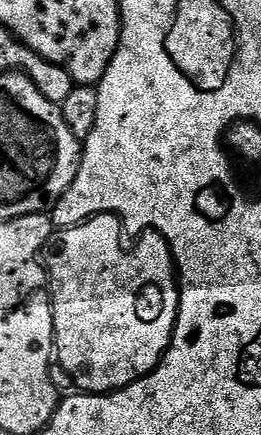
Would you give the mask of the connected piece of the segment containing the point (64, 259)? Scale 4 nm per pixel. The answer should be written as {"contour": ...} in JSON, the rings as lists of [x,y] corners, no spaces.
{"contour":[[[97,214],[85,222],[75,226],[65,226],[56,229],[45,247],[45,269],[51,291],[51,311],[53,312],[53,328],[55,329],[54,357],[57,366],[64,370],[75,381],[74,389],[85,394],[112,394],[114,390],[125,388],[146,374],[152,374],[158,366],[163,354],[171,343],[171,333],[175,330],[175,321],[179,315],[179,287],[177,271],[171,257],[171,245],[164,240],[163,235],[150,228],[144,229],[143,235],[136,240],[135,246],[127,247],[123,243],[124,223],[114,214]]]}

